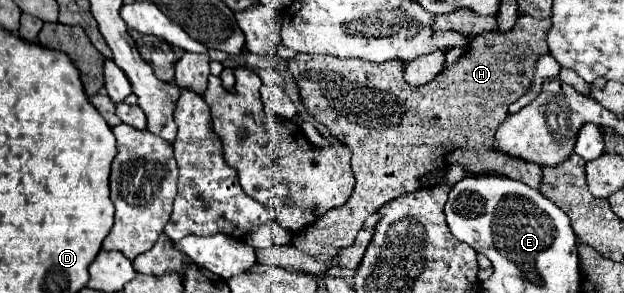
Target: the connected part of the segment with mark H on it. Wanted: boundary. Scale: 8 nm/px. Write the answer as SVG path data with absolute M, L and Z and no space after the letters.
M520 16L514 30L506 34L484 30L484 34L474 38L466 56L450 64L450 68L444 68L440 76L426 86L406 84L404 62L400 60L374 64L360 58L322 54L298 54L290 60L290 72L294 74L308 114L328 126L332 136L350 148L356 186L346 204L328 210L316 224L296 234L292 238L294 246L256 250L258 264L318 276L333 266L328 260L334 258L332 262L338 266L356 270L374 234L362 228L366 218L386 202L418 190L424 174L442 168L448 170L454 162L460 162L462 168L472 174L504 174L540 190L540 166L510 156L506 158L494 152L492 144L496 128L508 116L508 106L528 92L538 56L548 52L546 34L550 26L550 20Z

